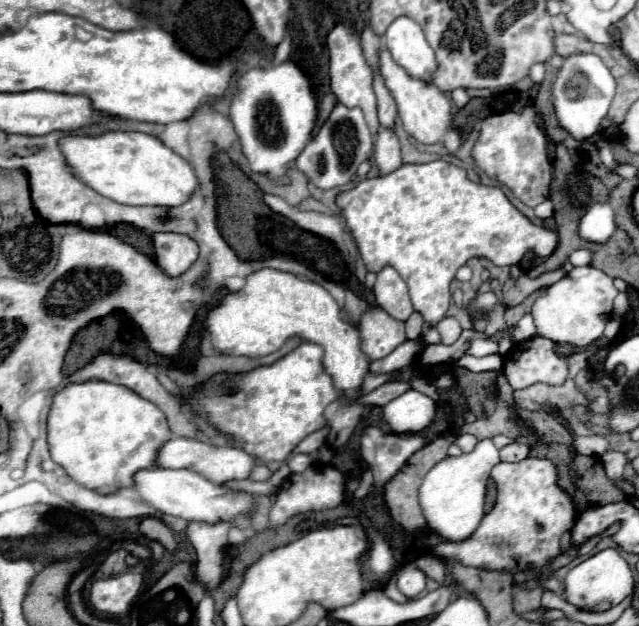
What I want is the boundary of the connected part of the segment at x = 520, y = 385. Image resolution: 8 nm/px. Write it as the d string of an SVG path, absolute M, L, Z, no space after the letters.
M540 335L526 339L504 355L504 369L512 389L524 389L534 383L562 385L568 379L568 357L554 353L554 343Z

